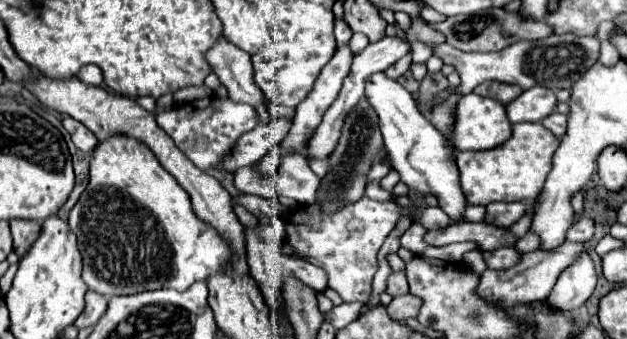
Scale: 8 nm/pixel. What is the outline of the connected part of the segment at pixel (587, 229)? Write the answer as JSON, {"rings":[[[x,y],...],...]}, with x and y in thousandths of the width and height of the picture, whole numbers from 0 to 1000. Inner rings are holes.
{"rings":[[[927,640],[917,664],[907,670],[904,711],[939,711],[946,699],[946,652],[936,640]]]}

